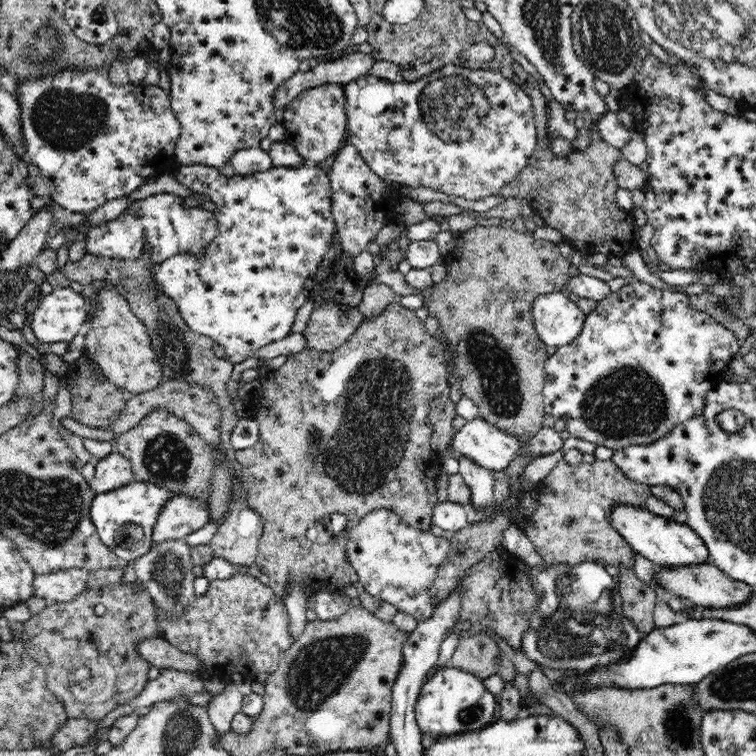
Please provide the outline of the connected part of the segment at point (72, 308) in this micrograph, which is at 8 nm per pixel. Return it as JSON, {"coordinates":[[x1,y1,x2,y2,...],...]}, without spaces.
{"coordinates":[[70,287,56,291,46,289,39,298,36,310,30,315,31,328,36,338,45,345,52,342,77,343,86,326,89,308,88,300]]}

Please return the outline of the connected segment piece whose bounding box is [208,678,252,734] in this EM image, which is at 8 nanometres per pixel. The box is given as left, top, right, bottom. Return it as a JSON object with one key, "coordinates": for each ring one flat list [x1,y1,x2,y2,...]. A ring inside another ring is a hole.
{"coordinates":[[233,678,224,688,224,692,212,697,208,704,208,715,218,734,233,731,231,722,241,713,244,696,250,694,250,681]]}

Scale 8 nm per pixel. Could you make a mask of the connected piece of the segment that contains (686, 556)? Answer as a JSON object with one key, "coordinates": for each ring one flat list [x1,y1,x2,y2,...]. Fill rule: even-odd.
{"coordinates":[[614,506,612,525,636,553,640,553,660,569,686,569,706,565,710,561,705,542,690,525,655,515,644,507]]}

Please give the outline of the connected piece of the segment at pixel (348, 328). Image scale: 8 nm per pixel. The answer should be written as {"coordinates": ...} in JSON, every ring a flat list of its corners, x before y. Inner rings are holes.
{"coordinates":[[324,304,310,315,306,324,307,346,324,352,336,350,364,319,358,308]]}

